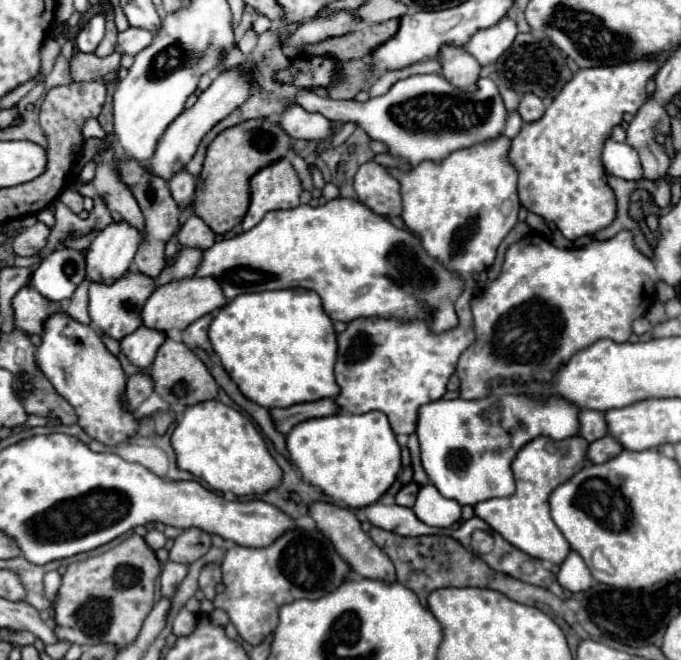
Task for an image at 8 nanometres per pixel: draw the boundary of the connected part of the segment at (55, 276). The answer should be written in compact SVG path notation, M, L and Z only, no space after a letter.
M55 250L41 260L31 276L31 286L47 300L65 302L85 278L85 254L81 250Z

